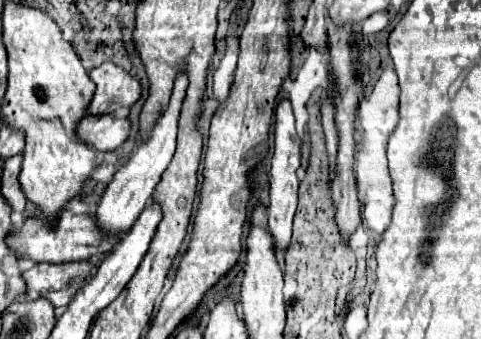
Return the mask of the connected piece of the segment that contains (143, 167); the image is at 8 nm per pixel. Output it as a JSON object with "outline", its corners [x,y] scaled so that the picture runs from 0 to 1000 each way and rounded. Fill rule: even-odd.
{"outline":[[[387,198],[366,221],[362,233],[362,263],[358,263],[358,286],[349,316],[337,327],[337,339],[328,345],[320,381],[312,386],[312,404],[274,445],[274,457],[266,463],[266,475],[237,510],[233,534],[225,540],[212,593],[204,605],[200,622],[200,646],[204,664],[216,687],[262,687],[274,658],[287,646],[291,622],[308,605],[308,593],[316,587],[316,569],[324,558],[324,546],[337,528],[337,510],[345,504],[345,493],[353,487],[362,445],[366,445],[366,392],[370,392],[370,345],[374,345],[374,316],[378,298],[387,286],[387,263],[391,263],[391,215]]]}

